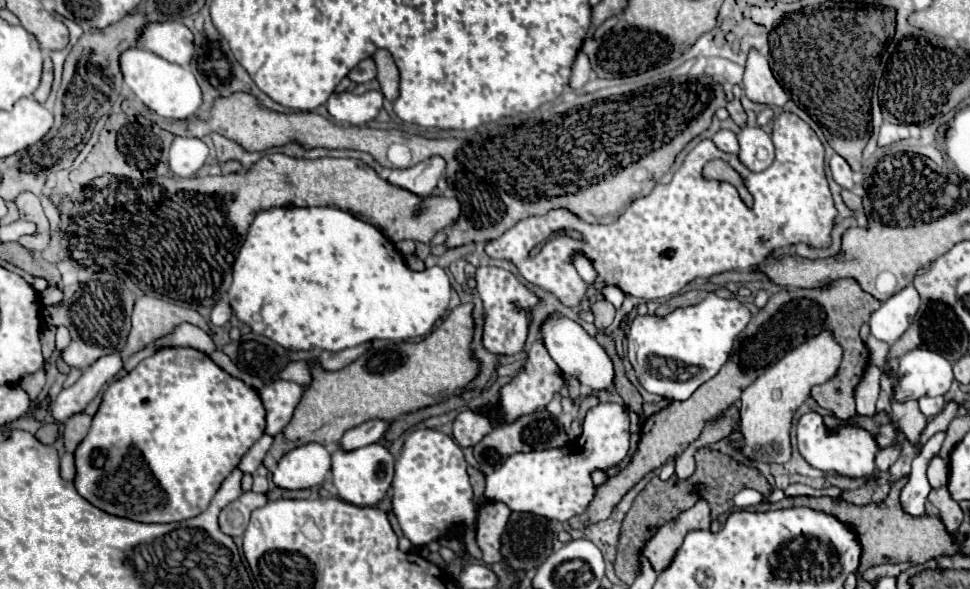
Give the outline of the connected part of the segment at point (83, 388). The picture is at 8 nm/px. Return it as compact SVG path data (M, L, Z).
M112 353L106 357L100 357L90 369L82 373L82 377L68 389L64 389L54 405L52 405L52 417L54 421L62 423L68 417L82 413L86 405L100 393L100 389L114 379L114 375L122 369L122 359Z

